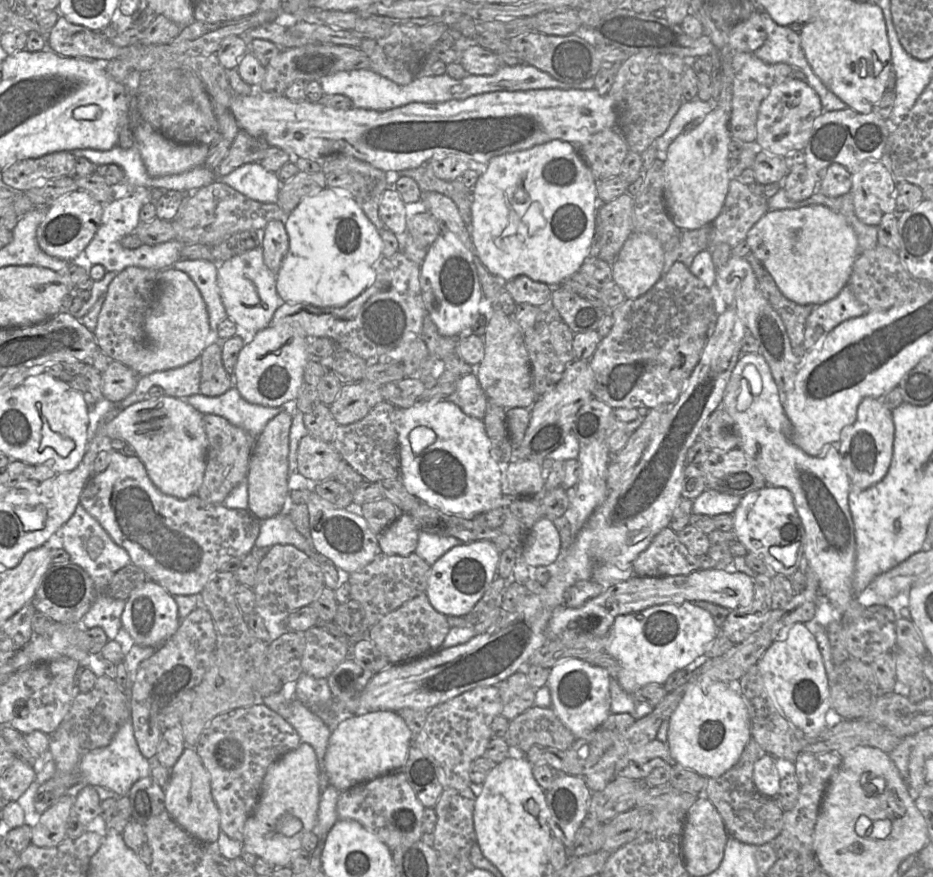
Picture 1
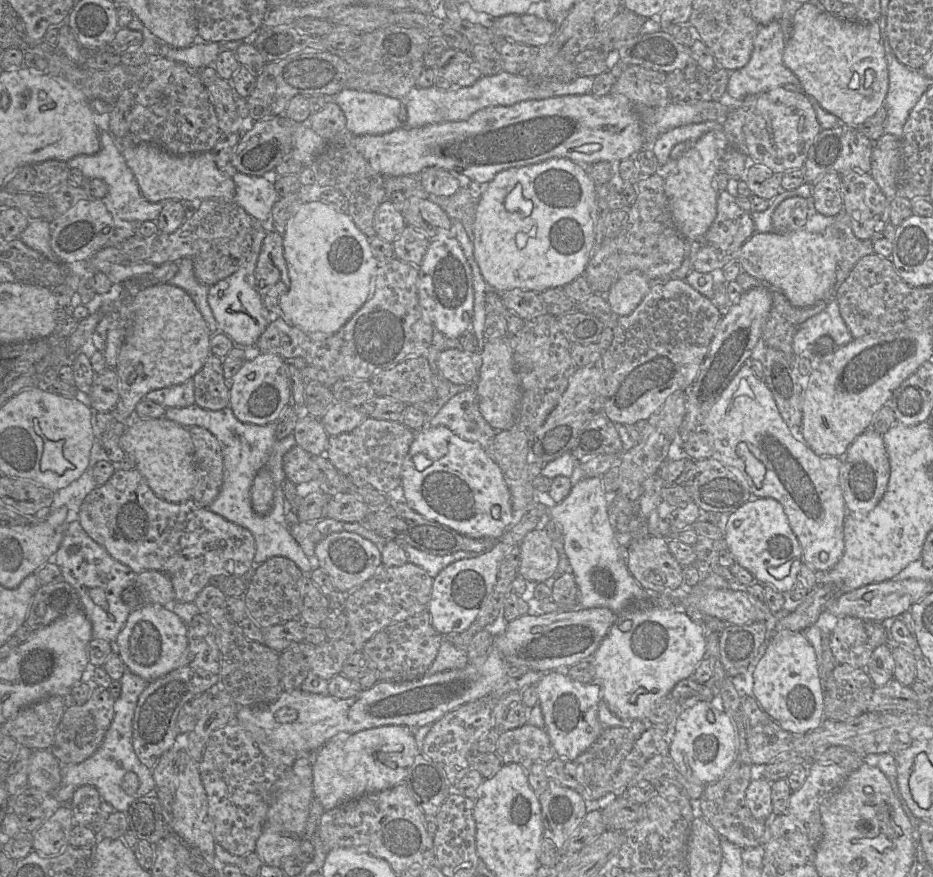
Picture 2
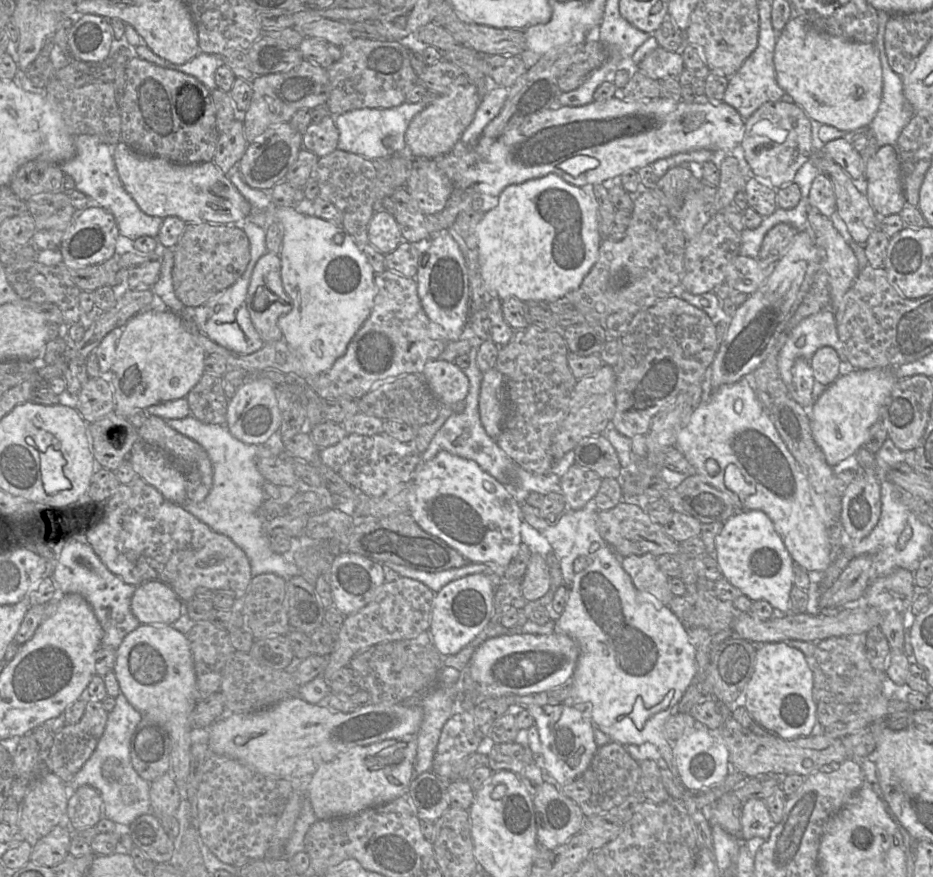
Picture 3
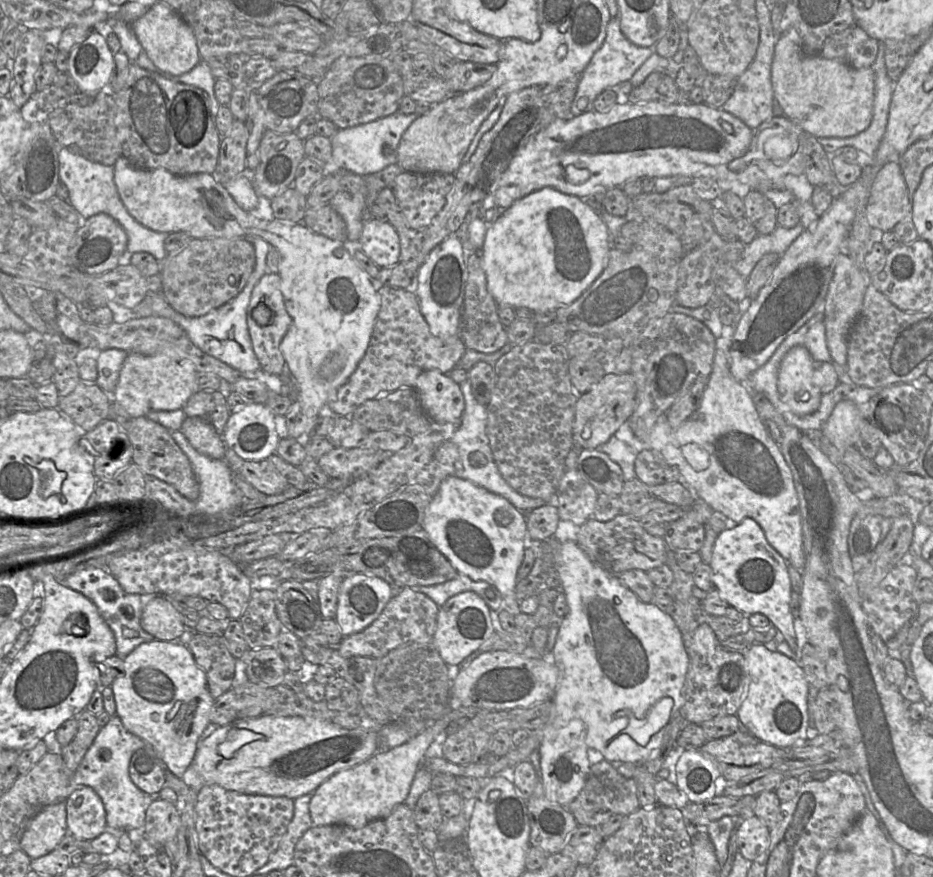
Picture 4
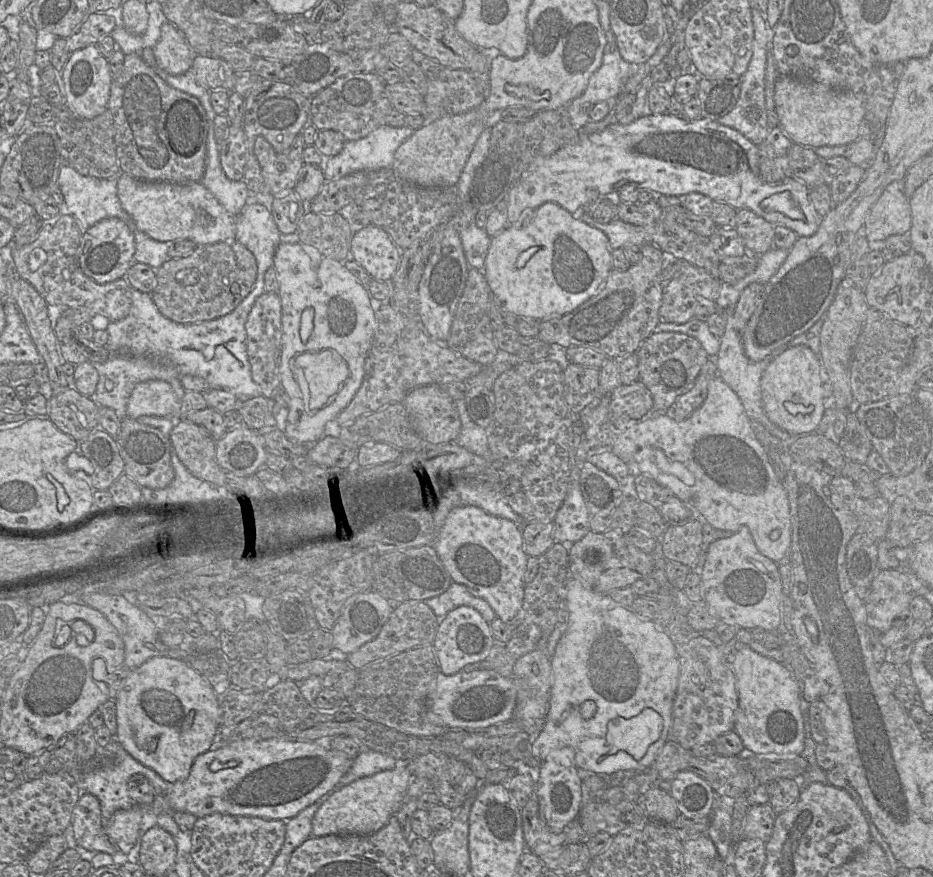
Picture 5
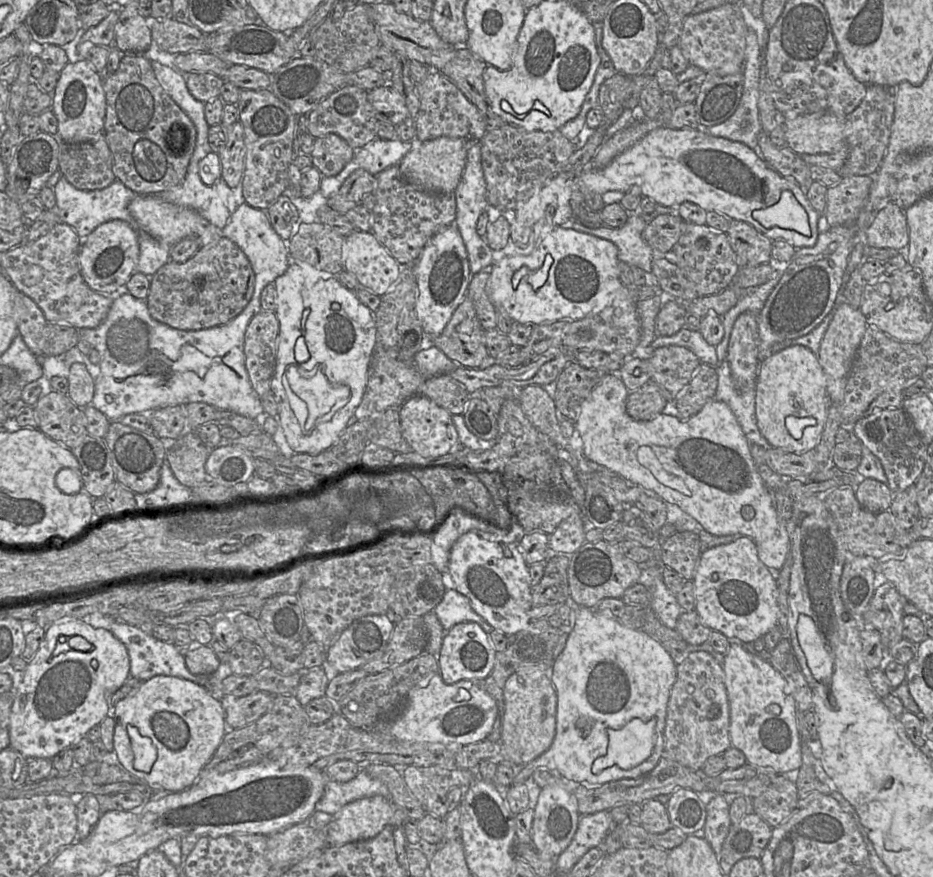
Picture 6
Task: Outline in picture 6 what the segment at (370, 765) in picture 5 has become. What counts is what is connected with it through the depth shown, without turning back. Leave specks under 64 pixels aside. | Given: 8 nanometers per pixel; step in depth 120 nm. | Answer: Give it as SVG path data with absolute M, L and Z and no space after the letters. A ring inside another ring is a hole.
M360 770L357 776L348 782L328 781L315 810L333 816L344 805L375 795L386 799L390 797L387 787L380 780L371 777L365 770Z

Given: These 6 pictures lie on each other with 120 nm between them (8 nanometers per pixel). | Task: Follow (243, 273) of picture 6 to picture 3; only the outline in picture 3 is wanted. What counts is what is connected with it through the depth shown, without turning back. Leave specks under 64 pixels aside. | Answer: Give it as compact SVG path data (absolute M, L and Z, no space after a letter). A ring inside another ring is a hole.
M188 223L173 248L173 258L175 295L185 306L196 308L243 275L251 259L250 242L244 230L235 225Z

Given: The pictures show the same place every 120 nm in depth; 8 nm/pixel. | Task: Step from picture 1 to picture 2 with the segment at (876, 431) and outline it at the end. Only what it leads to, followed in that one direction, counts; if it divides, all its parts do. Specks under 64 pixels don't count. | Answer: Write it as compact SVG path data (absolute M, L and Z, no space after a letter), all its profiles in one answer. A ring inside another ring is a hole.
M871 428L864 431L850 444L841 462L839 481L847 514L864 517L877 506L888 484L890 465L883 435Z

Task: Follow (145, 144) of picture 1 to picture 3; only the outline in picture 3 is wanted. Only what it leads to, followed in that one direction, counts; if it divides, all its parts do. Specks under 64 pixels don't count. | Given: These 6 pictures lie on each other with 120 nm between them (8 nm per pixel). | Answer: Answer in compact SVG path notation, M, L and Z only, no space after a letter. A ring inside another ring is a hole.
M120 141L113 156L125 190L148 215L162 219L176 216L188 223L233 225L246 222L251 204L214 163L178 164L161 157L147 156L132 150Z

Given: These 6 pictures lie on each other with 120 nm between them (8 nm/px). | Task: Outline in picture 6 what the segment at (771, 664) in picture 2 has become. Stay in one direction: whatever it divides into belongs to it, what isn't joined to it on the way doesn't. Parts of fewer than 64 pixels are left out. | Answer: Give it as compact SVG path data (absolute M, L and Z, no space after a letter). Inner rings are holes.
M731 643L722 664L725 674L730 712L729 737L731 746L739 749L746 763L770 769L776 774L799 770L802 763L800 737L797 728L797 708L784 677L770 664L756 654L748 652L741 643Z

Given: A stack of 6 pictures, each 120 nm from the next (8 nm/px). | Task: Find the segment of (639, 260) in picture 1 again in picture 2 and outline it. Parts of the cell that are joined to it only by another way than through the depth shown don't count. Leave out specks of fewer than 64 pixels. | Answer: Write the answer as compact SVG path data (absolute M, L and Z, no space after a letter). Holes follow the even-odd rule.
M640 271L622 275L606 295L614 317L630 315L651 289L652 282Z

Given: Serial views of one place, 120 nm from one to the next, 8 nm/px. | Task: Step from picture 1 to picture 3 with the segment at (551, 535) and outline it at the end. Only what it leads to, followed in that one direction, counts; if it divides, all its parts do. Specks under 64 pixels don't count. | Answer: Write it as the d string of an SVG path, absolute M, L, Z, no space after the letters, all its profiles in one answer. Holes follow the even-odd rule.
M532 553L523 575L522 596L527 602L542 598L550 588L550 572L545 557Z

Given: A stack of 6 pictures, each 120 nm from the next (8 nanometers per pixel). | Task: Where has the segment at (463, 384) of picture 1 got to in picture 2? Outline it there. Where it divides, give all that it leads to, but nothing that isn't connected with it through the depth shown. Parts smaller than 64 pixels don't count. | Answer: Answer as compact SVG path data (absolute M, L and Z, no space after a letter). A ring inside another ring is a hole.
M476 380L449 399L429 421L429 426L445 426L460 438L476 442L487 451L497 433L480 413Z

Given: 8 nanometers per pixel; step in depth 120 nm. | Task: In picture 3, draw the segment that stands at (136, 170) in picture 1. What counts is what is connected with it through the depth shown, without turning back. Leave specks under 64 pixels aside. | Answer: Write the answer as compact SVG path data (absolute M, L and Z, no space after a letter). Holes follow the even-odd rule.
M89 134L75 136L74 142L76 147L75 155L61 164L61 168L65 174L74 179L76 189L113 214L121 235L133 241L141 236L157 237L163 219L143 212L125 190L114 161L113 148L116 146L107 145L98 137Z

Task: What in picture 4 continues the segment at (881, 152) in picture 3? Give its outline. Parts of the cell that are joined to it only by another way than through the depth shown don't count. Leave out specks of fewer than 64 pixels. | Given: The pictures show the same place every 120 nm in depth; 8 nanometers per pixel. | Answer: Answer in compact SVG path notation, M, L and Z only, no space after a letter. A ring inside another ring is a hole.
M898 162L885 164L876 174L869 192L866 215L871 228L883 232L911 217L912 203Z

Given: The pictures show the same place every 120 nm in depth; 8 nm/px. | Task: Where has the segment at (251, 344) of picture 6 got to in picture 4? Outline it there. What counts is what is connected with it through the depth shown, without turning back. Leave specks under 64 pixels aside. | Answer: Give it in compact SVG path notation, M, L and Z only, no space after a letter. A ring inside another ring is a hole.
M266 272L257 282L247 308L246 321L260 368L268 374L283 375L286 372L286 362L281 351L281 341L291 325L291 317L285 307L278 273Z

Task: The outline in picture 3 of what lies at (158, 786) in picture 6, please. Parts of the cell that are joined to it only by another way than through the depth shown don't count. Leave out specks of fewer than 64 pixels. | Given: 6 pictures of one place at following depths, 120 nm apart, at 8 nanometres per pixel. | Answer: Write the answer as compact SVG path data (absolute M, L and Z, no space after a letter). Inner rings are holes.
M140 624L116 649L114 673L120 692L142 715L163 724L171 740L170 767L177 787L186 784L190 772L190 717L197 702L196 673L187 636L173 625Z

